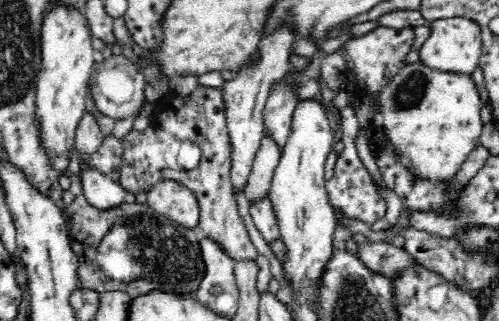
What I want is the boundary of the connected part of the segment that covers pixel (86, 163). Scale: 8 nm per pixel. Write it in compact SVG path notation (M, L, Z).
M107 135L96 152L85 152L83 156L78 154L77 157L84 168L110 175L115 171L121 171L123 151L125 146L121 139L117 139L115 135Z

